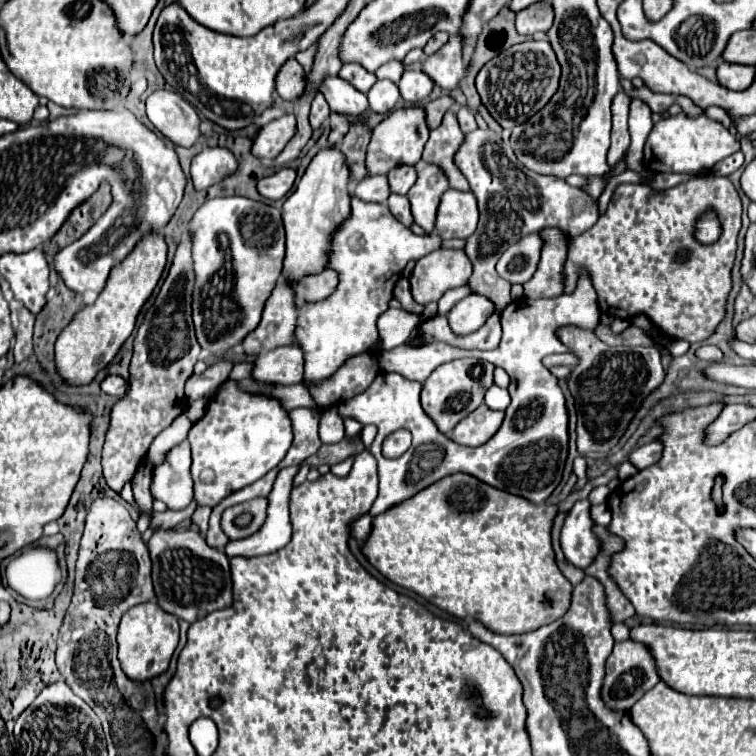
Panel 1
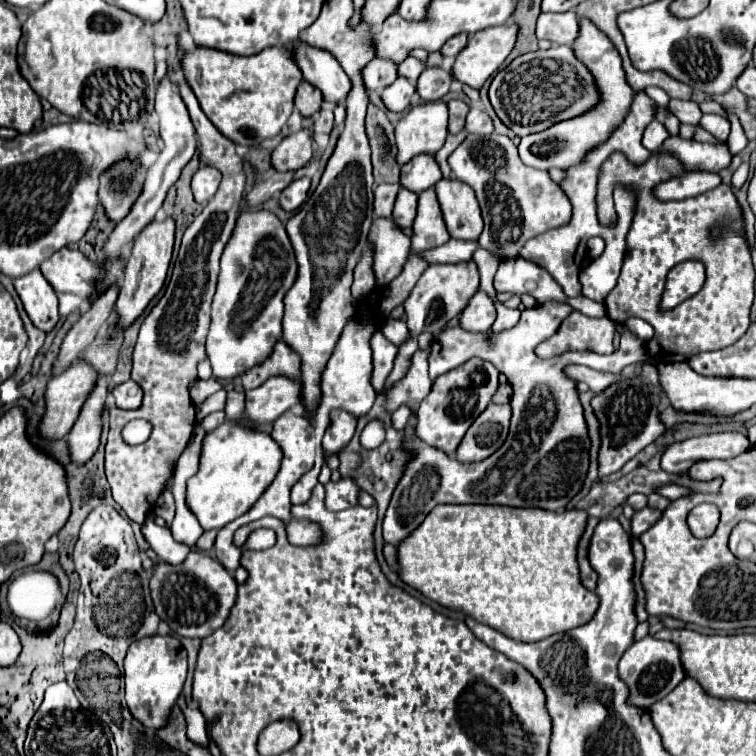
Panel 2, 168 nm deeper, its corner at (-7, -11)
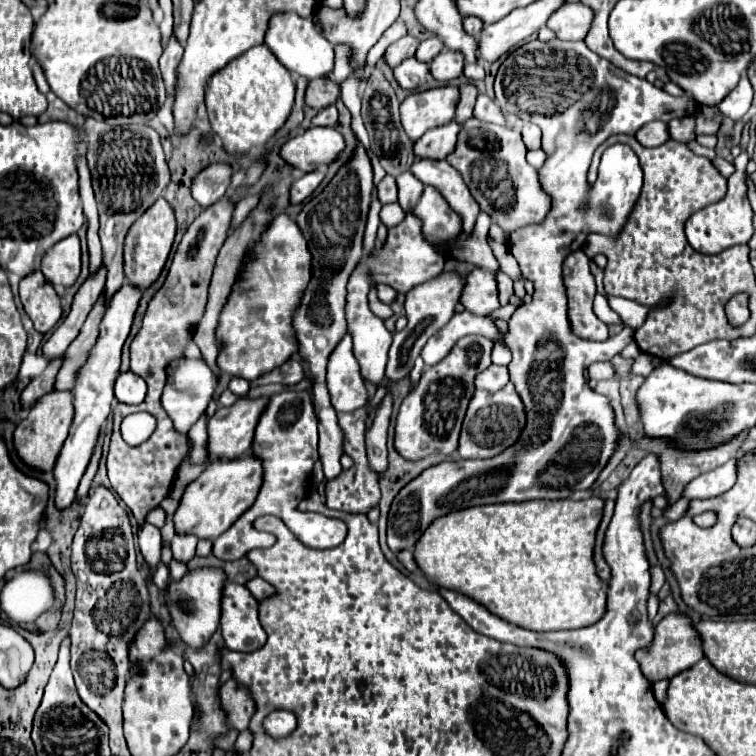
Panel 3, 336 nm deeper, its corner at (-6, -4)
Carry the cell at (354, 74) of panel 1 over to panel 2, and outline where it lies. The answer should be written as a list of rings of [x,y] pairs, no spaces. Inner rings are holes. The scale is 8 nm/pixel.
[[[380,58],[372,60],[362,70],[362,78],[364,78],[366,88],[382,92],[386,86],[390,86],[398,78],[396,68],[398,68],[398,64],[392,64],[392,60],[380,60]]]

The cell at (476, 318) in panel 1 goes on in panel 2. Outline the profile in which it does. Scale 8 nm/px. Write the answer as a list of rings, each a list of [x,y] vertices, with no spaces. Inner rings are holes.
[[[478,290],[460,314],[460,326],[468,332],[488,332],[494,320],[496,308],[484,290]]]

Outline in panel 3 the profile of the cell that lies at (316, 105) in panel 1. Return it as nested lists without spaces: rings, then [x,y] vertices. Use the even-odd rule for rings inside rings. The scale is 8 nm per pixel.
[[[331,105],[331,107],[325,107],[323,111],[319,111],[313,121],[313,125],[323,125],[323,127],[333,127],[337,123],[337,109]]]

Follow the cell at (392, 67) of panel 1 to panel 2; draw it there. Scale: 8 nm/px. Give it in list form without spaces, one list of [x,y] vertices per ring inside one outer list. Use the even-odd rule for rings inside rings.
[[[406,58],[406,60],[400,64],[400,76],[416,82],[424,68],[426,68],[426,62],[420,62],[420,60],[416,60],[416,58]]]

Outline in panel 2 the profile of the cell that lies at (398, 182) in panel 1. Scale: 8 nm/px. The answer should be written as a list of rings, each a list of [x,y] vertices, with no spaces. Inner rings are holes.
[[[414,156],[408,164],[402,166],[400,184],[412,192],[422,192],[434,186],[442,178],[442,172],[434,156]]]

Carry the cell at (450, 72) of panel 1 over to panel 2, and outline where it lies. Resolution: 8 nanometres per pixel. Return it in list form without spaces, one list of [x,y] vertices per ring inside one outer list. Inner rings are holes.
[[[518,24],[484,28],[472,34],[468,46],[458,54],[456,64],[452,66],[454,78],[472,88],[482,88],[488,76],[492,76],[512,52],[516,36]]]

